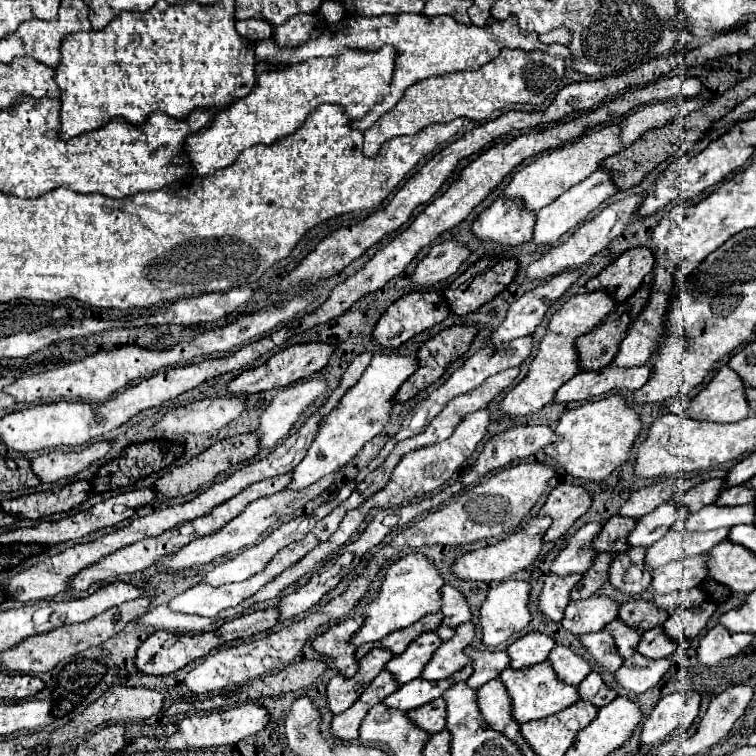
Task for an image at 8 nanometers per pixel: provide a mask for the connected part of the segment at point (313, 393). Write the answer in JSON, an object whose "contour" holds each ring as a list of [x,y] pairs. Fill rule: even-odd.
{"contour":[[[300,380],[286,388],[280,388],[276,398],[266,404],[260,416],[260,456],[266,456],[282,440],[290,436],[290,430],[302,416],[302,412],[326,392],[326,380]]]}

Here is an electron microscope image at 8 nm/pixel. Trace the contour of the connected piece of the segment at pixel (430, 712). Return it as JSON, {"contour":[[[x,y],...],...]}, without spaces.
{"contour":[[[436,698],[434,702],[420,706],[418,710],[410,710],[408,716],[414,720],[416,726],[430,734],[442,732],[446,728],[446,704],[442,698]]]}

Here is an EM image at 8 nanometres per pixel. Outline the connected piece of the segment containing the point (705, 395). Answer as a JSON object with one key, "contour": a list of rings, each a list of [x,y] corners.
{"contour":[[[722,366],[708,386],[700,394],[686,402],[682,408],[686,416],[708,422],[738,422],[750,414],[746,400],[746,386],[742,378],[730,368]]]}

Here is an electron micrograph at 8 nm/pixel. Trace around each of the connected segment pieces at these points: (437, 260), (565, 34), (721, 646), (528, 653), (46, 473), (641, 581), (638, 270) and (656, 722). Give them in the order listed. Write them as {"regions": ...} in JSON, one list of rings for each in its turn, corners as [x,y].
{"regions":[[[[448,240],[448,242],[436,244],[436,246],[432,246],[430,254],[418,264],[412,280],[418,286],[430,286],[440,280],[446,280],[462,266],[462,262],[468,256],[470,256],[468,246],[464,246],[460,242]]],[[[558,28],[558,30],[552,30],[548,34],[540,34],[540,42],[550,46],[550,44],[568,44],[570,42],[570,32],[564,30],[564,28]]],[[[718,624],[700,640],[698,660],[708,666],[718,664],[726,658],[740,654],[752,642],[752,638],[754,634],[736,634],[730,632],[726,626]]],[[[528,632],[526,636],[518,638],[514,644],[506,648],[510,654],[510,666],[512,668],[526,668],[534,666],[538,662],[544,662],[550,654],[550,650],[556,646],[554,638],[544,634],[544,632]]],[[[94,442],[82,452],[50,452],[32,460],[32,470],[42,482],[56,482],[92,466],[96,460],[104,458],[108,450],[110,442]]],[[[636,546],[628,552],[618,554],[610,566],[610,584],[630,596],[644,592],[652,582],[652,574],[644,558],[646,558],[644,546]]],[[[646,246],[642,248],[632,248],[632,250],[626,250],[616,262],[612,262],[606,270],[602,270],[596,278],[588,280],[586,284],[586,290],[606,290],[610,294],[614,294],[614,300],[618,302],[624,302],[626,298],[630,298],[630,294],[634,294],[638,290],[638,286],[642,284],[644,276],[650,274],[654,268],[654,252]]],[[[682,690],[664,696],[656,708],[652,710],[650,718],[642,726],[642,744],[654,744],[670,736],[680,724],[692,726],[700,712],[700,694],[694,690]]]]}

